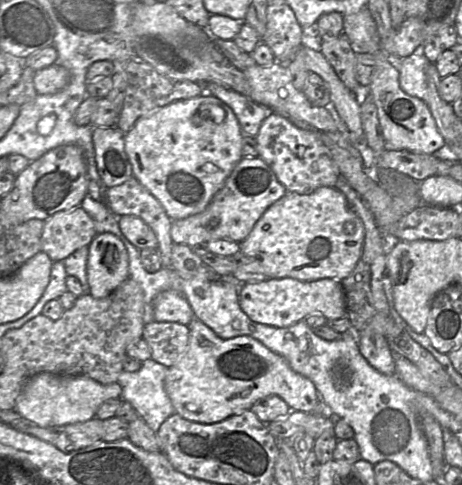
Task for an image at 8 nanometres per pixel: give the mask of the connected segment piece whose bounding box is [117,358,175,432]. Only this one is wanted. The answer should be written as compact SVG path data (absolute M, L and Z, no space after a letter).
M150 358L142 362L138 371L122 370L117 380L122 388L122 400L128 401L154 432L175 413L164 387L167 370Z

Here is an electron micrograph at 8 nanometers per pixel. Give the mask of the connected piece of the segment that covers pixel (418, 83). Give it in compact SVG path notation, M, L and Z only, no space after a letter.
M421 51L394 60L399 71L399 85L408 95L424 100L426 103L426 68L431 63Z

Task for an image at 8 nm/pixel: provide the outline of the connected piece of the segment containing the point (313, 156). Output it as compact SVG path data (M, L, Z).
M271 112L261 123L255 136L258 145L258 157L269 165L287 192L309 194L320 187L335 187L338 178L341 176L340 171L330 151L319 138L320 133L323 132L300 129L276 112Z

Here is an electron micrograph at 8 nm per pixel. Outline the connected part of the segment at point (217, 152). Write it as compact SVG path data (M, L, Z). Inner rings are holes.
M203 86L202 95L174 101L139 118L124 134L124 142L133 177L161 203L172 221L203 212L243 157L242 129L234 112L219 98L203 93Z

